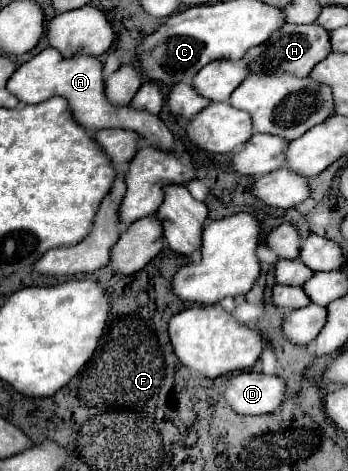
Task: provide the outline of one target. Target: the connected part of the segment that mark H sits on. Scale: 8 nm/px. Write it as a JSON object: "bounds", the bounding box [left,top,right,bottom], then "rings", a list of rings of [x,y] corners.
{"bounds":[244,23,330,77],"rings":[[[286,23],[280,29],[276,29],[268,41],[248,49],[244,55],[244,61],[250,73],[276,73],[278,69],[280,73],[292,73],[296,77],[306,77],[310,69],[330,53],[328,41],[330,41],[328,31],[318,27],[316,23],[310,23],[310,25],[288,25]]]}

